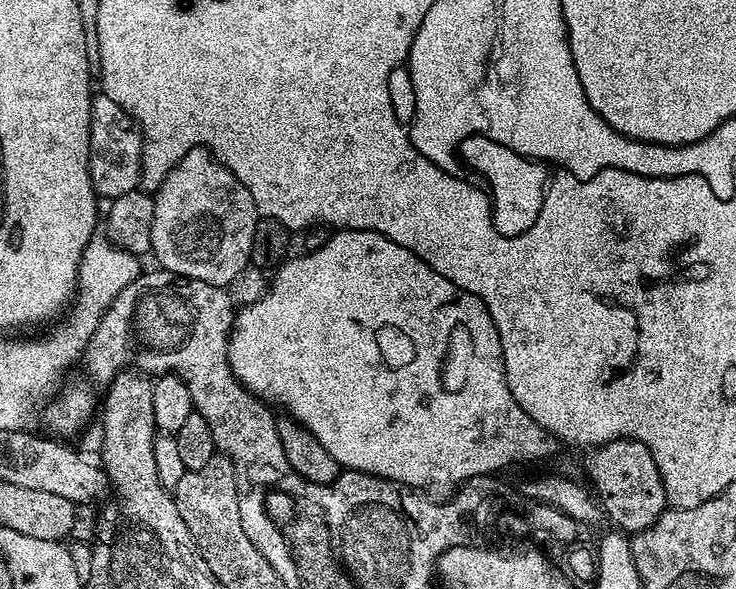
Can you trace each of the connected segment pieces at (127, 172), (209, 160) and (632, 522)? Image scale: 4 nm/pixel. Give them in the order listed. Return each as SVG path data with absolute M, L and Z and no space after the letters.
M103 94L92 97L90 106L90 158L88 169L97 197L108 196L109 201L140 188L140 167L144 138L136 120L114 98Z
M192 148L186 158L182 158L166 174L162 186L154 194L154 226L152 227L151 255L161 269L173 272L198 282L210 282L214 286L227 289L249 267L252 258L252 243L258 213L250 190L238 182L230 169L221 164L207 148Z
M611 440L609 444L591 449L587 456L584 464L588 471L587 483L603 515L605 512L617 524L613 524L617 529L628 534L641 532L666 511L664 480L645 444L637 440Z

